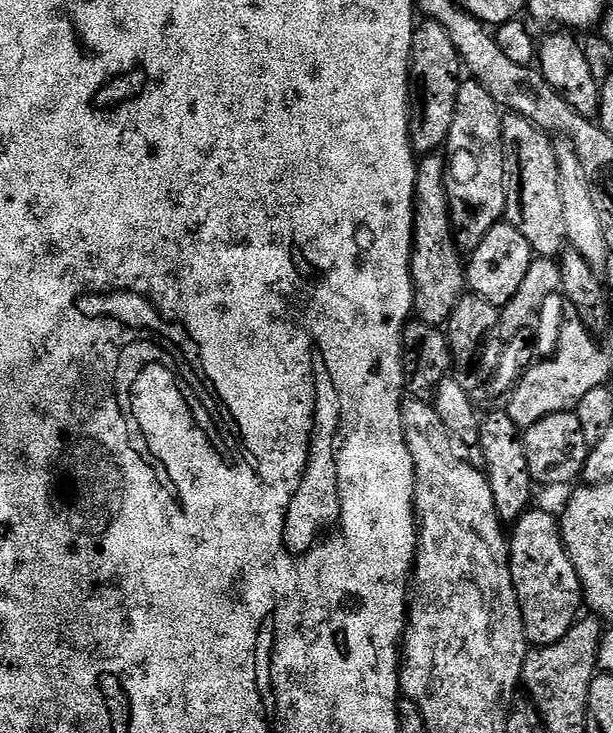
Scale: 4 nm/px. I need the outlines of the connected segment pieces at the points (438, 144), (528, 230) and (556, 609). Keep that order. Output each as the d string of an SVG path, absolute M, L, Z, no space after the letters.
M425 19L412 36L412 62L410 65L408 125L412 146L417 153L436 154L447 145L450 126L454 126L454 114L461 83L460 55L454 42L450 42L450 34L446 34L446 26Z
M504 116L504 170L508 186L506 210L504 211L507 223L516 227L518 234L530 242L533 253L540 258L556 258L566 248L566 222L562 218L562 190L558 182L558 162L556 161L556 144L553 137L534 126L526 118Z
M535 510L523 512L520 519L515 521L510 528L508 565L529 645L543 646L561 640L578 619L576 611L582 608L582 593L580 579L574 570L574 562L568 556L564 545L564 535L560 533L559 519L555 515L552 517L548 512L535 512Z

